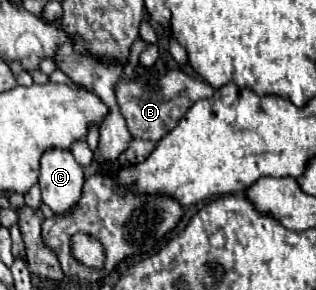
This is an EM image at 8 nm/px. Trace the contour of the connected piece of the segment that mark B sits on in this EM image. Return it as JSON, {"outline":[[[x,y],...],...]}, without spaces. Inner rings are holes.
{"outline":[[[168,70],[164,76],[160,76],[156,80],[156,84],[158,84],[156,92],[144,88],[144,84],[140,84],[138,80],[128,80],[128,78],[118,82],[118,86],[116,86],[118,106],[122,110],[122,116],[126,118],[128,132],[134,138],[158,142],[162,136],[166,136],[178,124],[178,120],[186,114],[186,110],[196,100],[208,98],[208,96],[212,96],[216,92],[208,82],[192,78],[182,70]]]}

